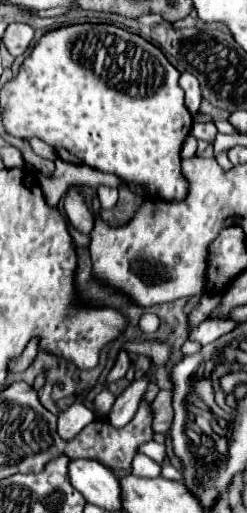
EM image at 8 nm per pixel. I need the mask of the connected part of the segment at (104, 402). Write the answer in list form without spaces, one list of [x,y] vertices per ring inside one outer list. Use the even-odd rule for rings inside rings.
[[[103,389],[94,399],[93,403],[96,410],[99,413],[109,413],[111,410],[116,396],[114,396],[109,390]]]

